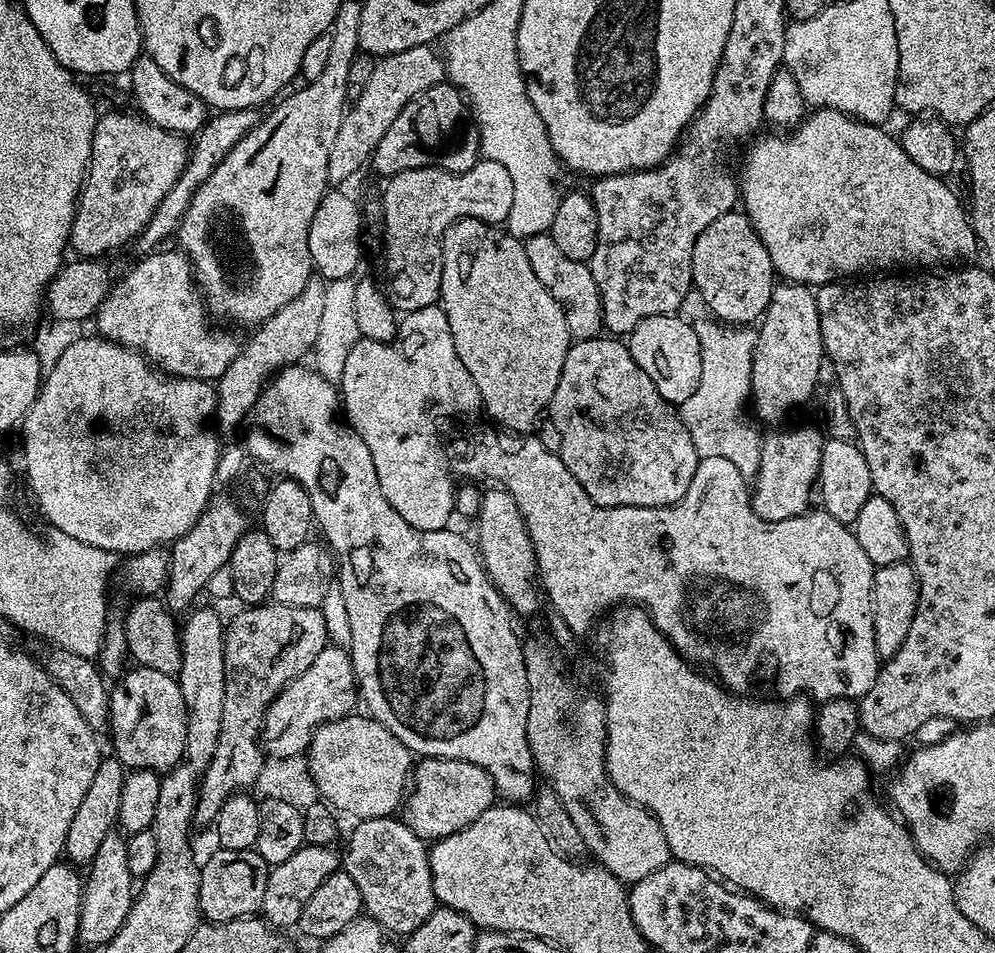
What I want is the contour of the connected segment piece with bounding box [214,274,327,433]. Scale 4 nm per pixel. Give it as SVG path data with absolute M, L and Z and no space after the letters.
M312 275L306 282L306 286L302 286L302 291L295 298L290 298L290 302L286 302L286 306L282 306L282 310L270 314L270 318L266 318L261 324L255 325L253 332L256 333L248 341L246 339L243 341L240 353L234 358L234 362L230 362L230 366L226 368L226 374L222 374L214 384L216 389L214 424L221 433L232 432L239 424L241 427L247 421L248 413L251 412L254 402L258 402L258 398L269 379L282 368L299 365L303 361L300 359L304 355L307 357L313 351L315 340L318 338L318 329L321 326L321 315L325 310L326 290L327 283L321 280L319 276Z

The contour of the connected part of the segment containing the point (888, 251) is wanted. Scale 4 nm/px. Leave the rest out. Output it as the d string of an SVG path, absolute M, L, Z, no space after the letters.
M816 108L805 115L791 134L772 134L776 136L760 134L747 145L749 148L744 156L744 165L738 168L738 200L744 215L754 226L758 238L762 238L762 246L766 246L766 254L770 254L772 271L781 281L819 286L840 282L845 278L856 278L861 274L880 274L885 270L928 270L933 266L952 266L957 262L967 261L964 260L967 256L978 252L976 232L972 229L970 212L965 201L963 204L956 197L956 192L948 185L947 179L926 174L926 170L922 170L922 166L916 165L911 160L910 154L902 150L899 139L893 133L891 136L890 133L883 132L884 130L881 125L855 120L853 116L833 108Z

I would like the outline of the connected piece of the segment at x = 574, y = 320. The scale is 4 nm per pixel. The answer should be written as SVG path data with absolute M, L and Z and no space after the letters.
M548 232L534 234L530 239L523 241L523 246L526 259L534 269L538 282L542 282L542 286L550 290L550 298L558 302L566 318L566 330L571 334L573 341L597 339L604 328L604 315L602 298L598 294L598 282L594 282L591 267L585 261L566 258L566 254L558 250L554 238Z

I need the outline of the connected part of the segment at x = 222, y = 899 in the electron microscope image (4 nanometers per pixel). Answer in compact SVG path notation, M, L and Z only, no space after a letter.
M217 847L208 861L201 863L200 915L213 924L252 918L262 909L262 897L266 895L266 878L269 865L251 848L226 850Z

